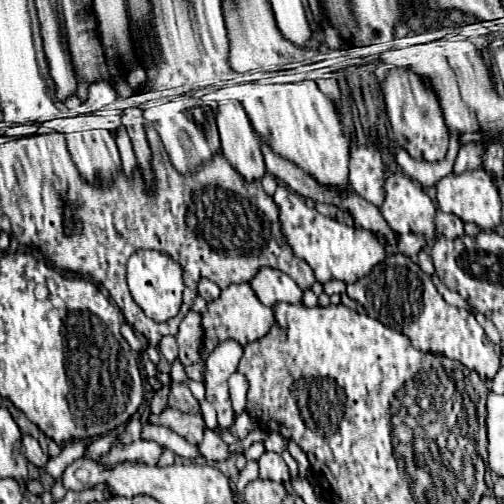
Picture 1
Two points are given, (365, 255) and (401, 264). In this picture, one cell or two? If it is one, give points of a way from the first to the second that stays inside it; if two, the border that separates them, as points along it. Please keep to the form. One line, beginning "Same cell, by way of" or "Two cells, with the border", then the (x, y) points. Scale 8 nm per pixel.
Two cells, with the border (347, 284), (354, 283), (368, 275), (373, 270), (373, 267), (383, 261), (388, 254)

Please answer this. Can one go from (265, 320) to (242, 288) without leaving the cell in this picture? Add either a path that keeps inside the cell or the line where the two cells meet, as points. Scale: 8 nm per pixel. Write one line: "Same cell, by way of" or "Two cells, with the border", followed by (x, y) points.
Same cell, by way of (247, 304)

